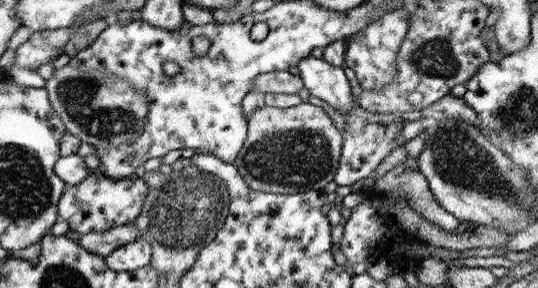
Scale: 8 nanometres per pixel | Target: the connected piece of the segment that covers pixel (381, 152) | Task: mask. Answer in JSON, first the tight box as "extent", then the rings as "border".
{"extent":[307,96,406,185],"border":[[[309,96],[307,103],[320,107],[331,119],[335,129],[342,137],[342,145],[339,155],[339,163],[333,175],[333,182],[337,185],[351,185],[360,181],[367,181],[373,175],[374,169],[397,147],[401,147],[406,141],[401,137],[401,128],[406,121],[395,114],[377,114],[365,111],[356,105],[347,113],[341,115],[335,107],[331,107],[322,99]]]}

